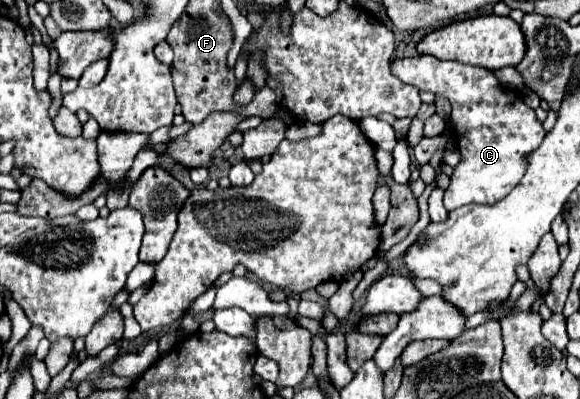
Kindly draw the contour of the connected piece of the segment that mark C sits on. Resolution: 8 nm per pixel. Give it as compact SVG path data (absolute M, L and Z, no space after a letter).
M417 55L395 59L391 63L391 73L403 83L439 93L451 101L451 121L455 123L461 163L455 167L451 185L445 191L447 211L469 203L493 205L523 179L527 169L525 157L541 145L545 131L541 121L537 121L535 111L527 107L511 89L501 87L493 71L457 61L439 61L431 55Z

